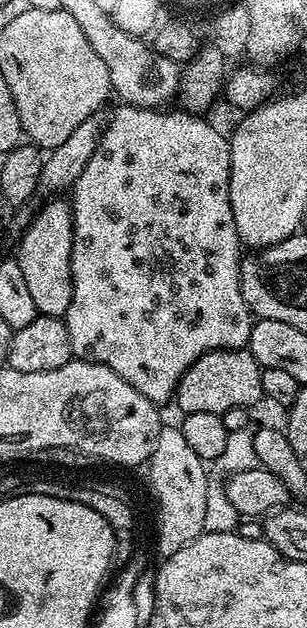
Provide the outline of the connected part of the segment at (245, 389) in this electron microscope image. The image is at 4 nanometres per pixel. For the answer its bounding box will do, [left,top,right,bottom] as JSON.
[176,347,263,413]

